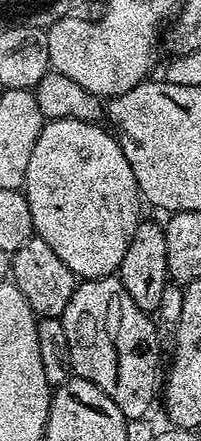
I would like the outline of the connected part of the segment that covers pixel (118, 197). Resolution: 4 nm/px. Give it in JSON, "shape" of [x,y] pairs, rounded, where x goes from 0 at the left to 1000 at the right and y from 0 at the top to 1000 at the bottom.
{"shape":[[[274,272],[219,283],[214,297],[174,322],[174,340],[154,340],[154,367],[124,388],[124,415],[114,438],[129,456],[144,460],[154,494],[164,497],[164,524],[313,594],[358,612],[368,626],[433,635],[478,635],[512,626],[557,626],[597,610],[622,574],[622,556],[652,549],[672,497],[662,499],[662,435],[672,444],[672,420],[662,413],[662,388],[652,376],[622,367],[612,340],[582,333],[577,315],[552,313],[537,297],[502,299],[498,279],[423,279],[408,272]]]}

